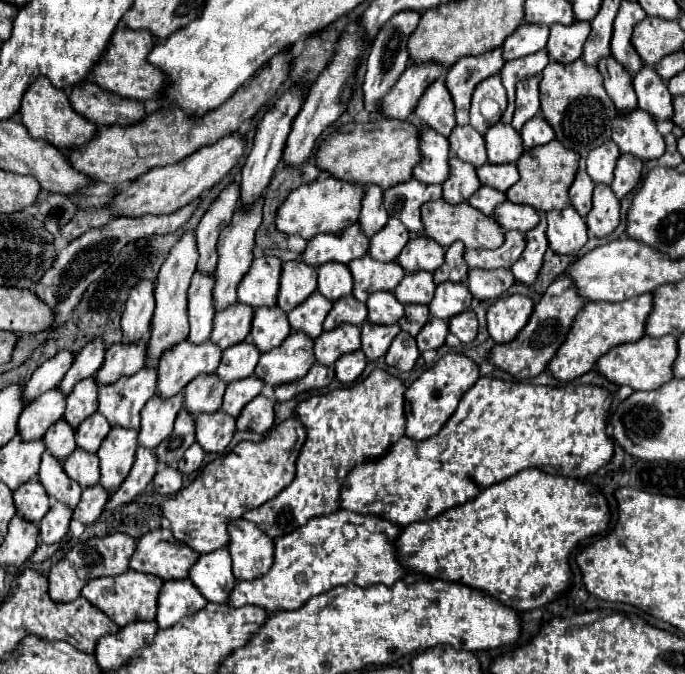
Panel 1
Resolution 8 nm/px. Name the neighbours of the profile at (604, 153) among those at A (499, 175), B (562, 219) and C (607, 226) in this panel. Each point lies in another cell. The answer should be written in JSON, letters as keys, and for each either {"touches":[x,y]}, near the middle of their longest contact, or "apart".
{"A":"apart","B":"apart","C":{"touches":[602,183]}}

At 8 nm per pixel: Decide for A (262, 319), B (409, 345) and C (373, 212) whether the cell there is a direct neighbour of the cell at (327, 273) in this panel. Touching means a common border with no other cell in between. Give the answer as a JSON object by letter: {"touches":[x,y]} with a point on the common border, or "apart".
{"A":"apart","B":"apart","C":"apart"}

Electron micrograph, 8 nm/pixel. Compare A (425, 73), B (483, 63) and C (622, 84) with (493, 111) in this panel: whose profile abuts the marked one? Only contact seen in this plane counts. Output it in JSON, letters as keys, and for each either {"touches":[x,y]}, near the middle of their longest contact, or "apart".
{"A":"apart","B":{"touches":[473,93]},"C":"apart"}

